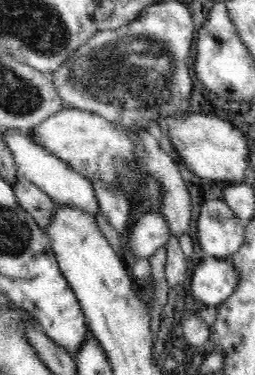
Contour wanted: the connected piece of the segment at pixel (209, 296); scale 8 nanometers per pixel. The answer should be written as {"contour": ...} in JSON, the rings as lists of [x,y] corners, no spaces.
{"contour":[[[203,259],[193,270],[189,298],[197,308],[219,307],[239,284],[239,273],[227,261]]]}

